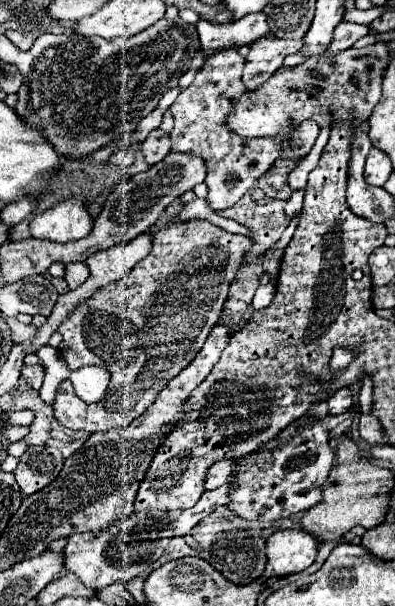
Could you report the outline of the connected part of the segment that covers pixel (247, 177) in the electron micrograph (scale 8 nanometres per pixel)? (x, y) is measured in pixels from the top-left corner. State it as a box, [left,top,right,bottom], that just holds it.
[171,49,284,211]

